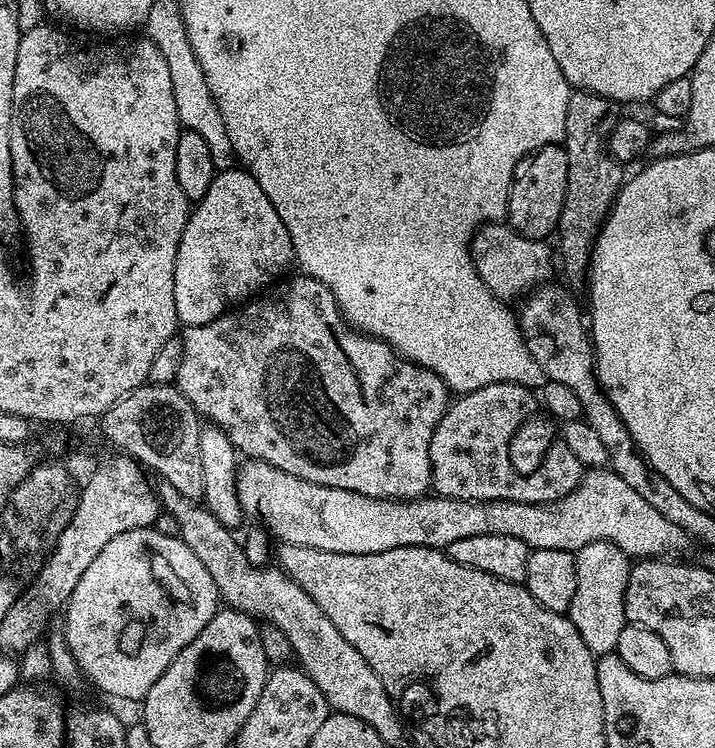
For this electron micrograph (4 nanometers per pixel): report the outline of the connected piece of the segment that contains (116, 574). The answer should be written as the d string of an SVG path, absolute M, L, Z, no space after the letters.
M154 527L126 530L126 534L118 534L118 538L110 538L110 542L106 542L106 546L102 546L98 558L94 558L94 562L90 562L86 574L82 574L82 578L78 578L78 586L74 586L74 594L70 594L67 605L62 612L62 617L64 616L62 631L70 646L70 654L74 654L81 673L85 677L89 676L108 696L117 696L120 700L140 702L143 701L146 694L150 694L150 686L154 686L154 682L158 682L158 678L162 678L166 666L170 666L170 662L174 662L177 654L190 642L194 642L194 638L198 638L202 626L206 626L206 622L210 622L210 618L214 618L220 603L221 598L214 586L214 578L210 578L206 566L202 566L202 562L198 562L194 550L190 550L190 546L181 542L179 535L160 534Z

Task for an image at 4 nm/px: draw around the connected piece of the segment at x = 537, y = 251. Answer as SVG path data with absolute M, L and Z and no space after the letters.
M493 222L484 224L477 230L475 236L472 237L470 245L472 250L472 261L476 264L476 272L482 278L482 282L486 282L486 286L499 300L512 302L512 299L523 297L534 288L540 287L541 284L549 283L554 276L554 265L552 263L552 248L547 245L544 240L535 240L534 238L526 238L522 234L518 234L514 229L509 228L507 223Z

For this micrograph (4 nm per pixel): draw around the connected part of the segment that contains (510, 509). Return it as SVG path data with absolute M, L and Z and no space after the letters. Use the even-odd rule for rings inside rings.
M245 459L243 463L239 465L236 474L236 485L238 486L240 505L243 506L245 513L252 515L253 512L253 514L257 516L255 519L259 521L280 544L310 546L314 550L326 550L327 552L337 552L338 554L378 554L382 550L394 550L402 546L422 546L423 548L446 550L454 542L458 542L458 538L472 538L474 534L510 534L510 538L522 538L522 542L526 542L526 546L530 550L566 550L567 552L574 553L590 542L605 540L606 542L614 542L614 546L618 546L618 550L622 550L630 558L668 558L672 556L671 552L680 552L690 543L689 534L686 530L682 530L682 526L676 526L674 522L670 522L670 518L666 518L665 515L660 514L658 510L654 510L654 506L650 506L650 502L646 502L646 498L642 498L642 494L636 493L631 486L626 486L626 482L622 482L622 478L618 478L618 474L613 472L611 467L594 468L585 471L584 477L580 479L579 486L574 490L570 490L570 494L566 494L554 502L546 502L545 504L527 504L526 502L510 502L509 500L459 500L458 498L438 496L435 494L425 494L406 500L380 500L376 496L363 496L361 492L351 492L345 488L331 488L330 486L315 484L309 480L298 478L286 470L278 470L274 466L270 466L261 460L249 459Z

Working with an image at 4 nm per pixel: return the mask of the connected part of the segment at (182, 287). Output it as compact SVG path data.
M240 166L217 171L214 182L210 182L210 190L206 190L206 194L202 194L202 198L195 201L189 211L186 230L182 230L182 238L178 242L174 262L174 310L177 321L181 325L197 328L217 320L233 306L255 297L273 282L279 281L285 275L283 272L293 264L290 234L286 226L282 226L282 218L278 218L278 210L274 210L262 186L258 186L258 182L254 182L254 178Z

